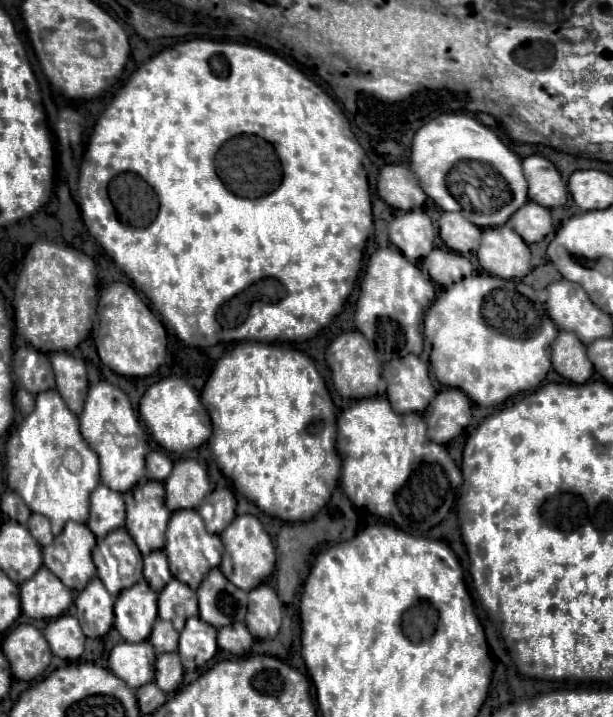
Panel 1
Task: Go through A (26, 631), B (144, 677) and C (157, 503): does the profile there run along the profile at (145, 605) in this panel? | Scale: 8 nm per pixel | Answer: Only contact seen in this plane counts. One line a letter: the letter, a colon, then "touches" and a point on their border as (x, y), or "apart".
A: apart
B: touches (135, 641)
C: apart

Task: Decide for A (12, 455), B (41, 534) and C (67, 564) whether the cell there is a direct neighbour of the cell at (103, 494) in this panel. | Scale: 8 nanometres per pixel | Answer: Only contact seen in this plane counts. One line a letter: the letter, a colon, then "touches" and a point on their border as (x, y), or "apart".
A: touches (89, 502)
B: apart
C: touches (91, 531)

